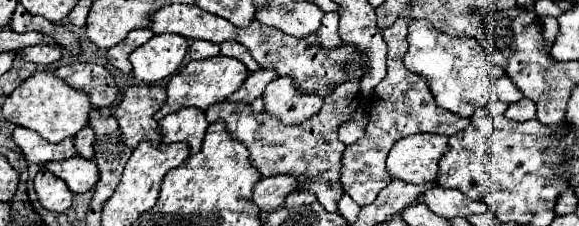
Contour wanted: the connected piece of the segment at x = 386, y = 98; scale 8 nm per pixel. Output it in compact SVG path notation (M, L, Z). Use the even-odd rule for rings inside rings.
M399 17L391 27L381 29L381 35L389 47L387 55L387 75L385 79L373 89L373 103L371 103L371 113L369 113L369 123L365 129L365 135L349 145L343 153L343 163L341 163L341 183L347 195L351 199L365 207L375 201L381 189L389 185L389 175L385 171L385 159L395 141L413 135L413 133L441 133L441 135L455 135L463 131L469 125L469 119L461 119L453 115L451 111L445 111L435 105L433 95L427 87L427 81L411 73L403 65L403 55L407 51L407 27L413 19L411 17Z

